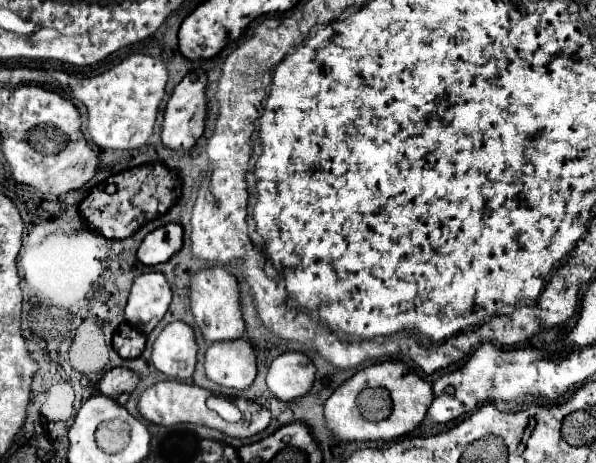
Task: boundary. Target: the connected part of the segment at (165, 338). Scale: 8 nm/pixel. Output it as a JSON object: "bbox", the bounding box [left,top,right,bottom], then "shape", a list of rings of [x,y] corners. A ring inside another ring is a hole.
{"bbox":[152,322,198,380],"shape":[[[172,322],[156,338],[152,346],[152,362],[162,374],[186,380],[194,374],[196,350],[198,346],[192,328],[184,322]]]}

